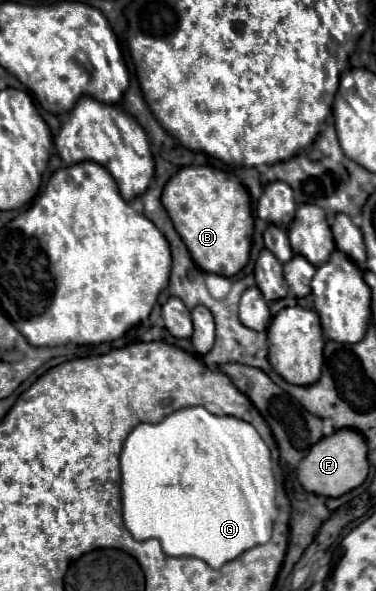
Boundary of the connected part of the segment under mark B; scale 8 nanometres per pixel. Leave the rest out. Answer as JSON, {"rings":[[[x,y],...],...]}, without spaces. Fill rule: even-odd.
{"rings":[[[186,166],[168,180],[162,204],[168,210],[176,232],[184,240],[192,260],[204,270],[234,276],[249,260],[254,218],[250,196],[235,175],[212,166]]]}

